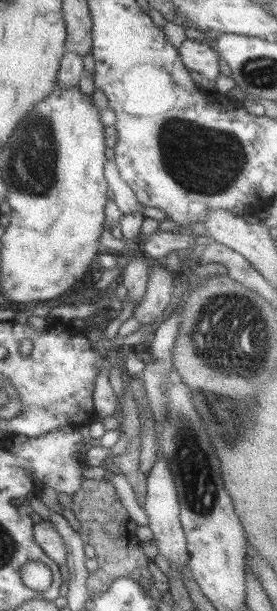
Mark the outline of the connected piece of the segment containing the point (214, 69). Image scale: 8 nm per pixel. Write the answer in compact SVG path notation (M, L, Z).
M186 37L181 44L180 52L181 61L188 66L189 71L197 71L205 79L215 83L219 75L219 63L217 62L219 55L215 49L210 48L209 44L204 41L198 42Z

